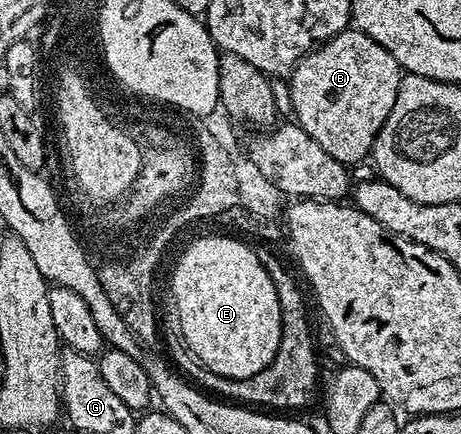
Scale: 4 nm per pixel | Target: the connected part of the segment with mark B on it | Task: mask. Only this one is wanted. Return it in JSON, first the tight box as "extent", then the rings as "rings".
{"extent":[288,30,402,165],"rings":[[[343,30],[303,56],[288,76],[289,99],[293,102],[294,113],[297,114],[296,122],[339,162],[352,165],[360,159],[368,160],[373,143],[395,105],[402,74],[401,66],[387,49],[383,49],[383,45],[371,41],[371,37],[359,30]]]}

